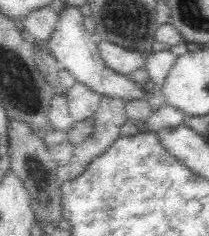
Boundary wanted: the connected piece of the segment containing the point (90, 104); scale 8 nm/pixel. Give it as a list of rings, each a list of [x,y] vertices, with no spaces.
[[[76,82],[64,94],[67,97],[71,119],[75,123],[95,117],[102,103],[99,93],[80,82]]]

